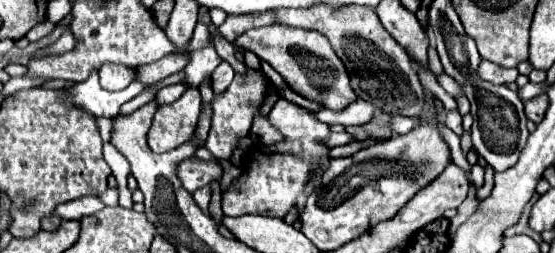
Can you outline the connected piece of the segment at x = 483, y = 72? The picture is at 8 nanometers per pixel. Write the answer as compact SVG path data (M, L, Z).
M481 60L479 68L477 68L477 76L481 80L493 82L493 84L509 84L509 82L515 82L519 72L517 72L517 68L501 68L489 60Z

